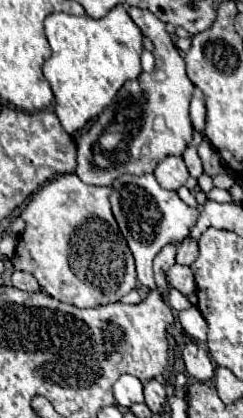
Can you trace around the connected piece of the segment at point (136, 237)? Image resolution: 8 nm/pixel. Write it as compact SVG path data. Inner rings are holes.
M122 175L112 185L110 195L112 213L116 223L128 241L128 247L136 259L136 273L138 281L152 289L152 261L162 251L162 247L182 241L188 237L190 229L198 221L198 209L188 207L176 191L166 191L158 185L154 175Z

